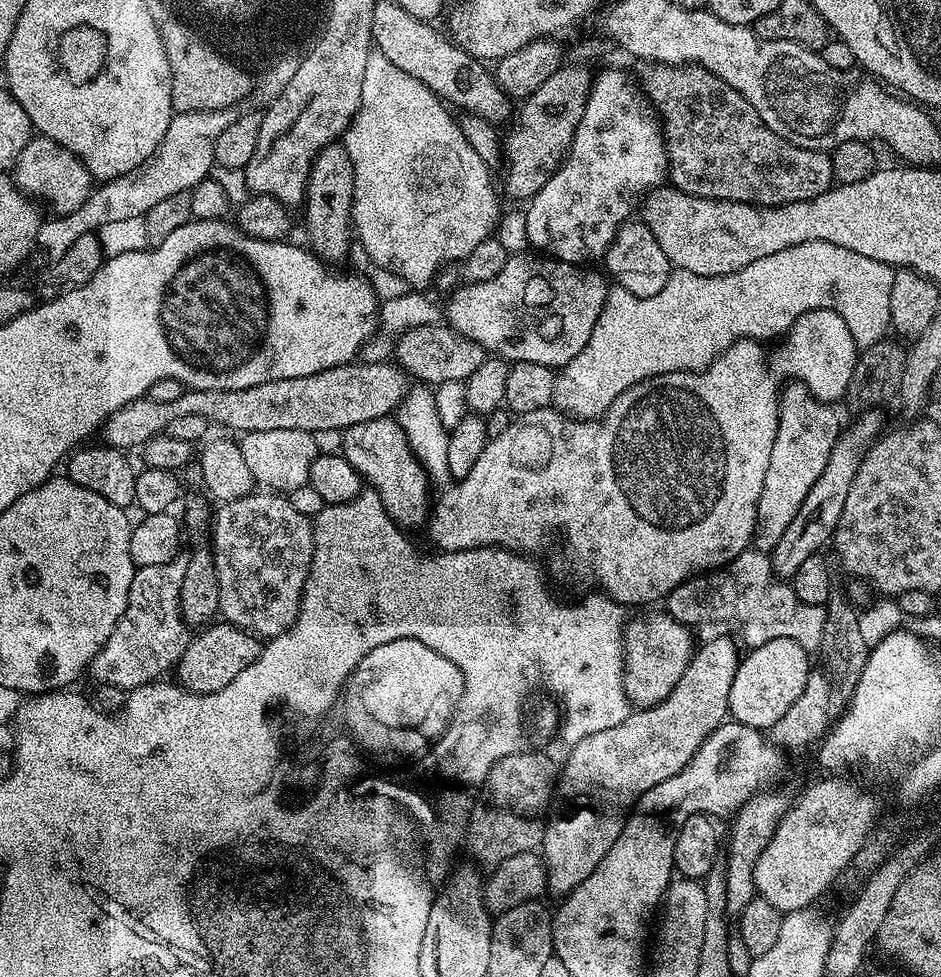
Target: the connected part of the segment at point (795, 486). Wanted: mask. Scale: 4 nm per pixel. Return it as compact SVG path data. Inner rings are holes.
M788 382L780 393L780 417L778 434L774 438L774 450L770 450L770 466L766 469L766 482L758 498L754 544L757 549L770 550L786 534L786 526L794 522L794 514L802 510L802 502L810 494L814 482L818 482L826 462L830 462L830 450L840 437L842 423L836 417L837 409L823 404L799 382Z

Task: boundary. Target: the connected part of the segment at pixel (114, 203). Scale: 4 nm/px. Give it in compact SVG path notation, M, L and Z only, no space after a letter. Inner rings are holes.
M239 107L209 112L175 113L170 126L166 126L166 134L157 146L156 153L143 168L129 172L127 176L103 181L99 186L92 188L82 206L73 212L57 215L54 220L45 219L41 223L36 239L38 256L41 256L44 262L62 258L69 246L76 239L82 238L82 234L99 233L100 228L109 225L110 222L144 218L158 202L165 201L174 194L191 192L194 186L198 186L198 182L209 179L216 164L214 146L218 142L218 137L240 114Z

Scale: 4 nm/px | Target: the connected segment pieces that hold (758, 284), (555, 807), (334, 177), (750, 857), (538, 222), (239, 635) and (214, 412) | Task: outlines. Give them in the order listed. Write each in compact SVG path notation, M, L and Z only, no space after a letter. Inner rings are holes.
M819 240L778 250L778 254L766 254L766 258L750 262L750 266L742 266L742 270L721 276L699 276L673 271L662 290L646 298L638 298L619 286L609 287L602 314L590 334L590 342L586 342L580 353L570 358L570 362L556 372L555 407L582 420L595 420L597 416L603 416L614 398L618 398L618 394L622 394L630 386L666 372L703 370L713 364L734 341L751 338L768 342L775 332L787 333L803 312L819 308L834 310L844 319L857 349L874 346L890 332L890 286L893 271L891 264L866 258L866 254L854 254L854 250L846 250L846 246L834 246L834 242Z
M716 636L713 640L703 641L686 666L686 674L678 678L678 686L674 686L674 690L662 702L629 711L628 717L616 726L598 730L596 734L586 734L586 738L567 749L568 761L559 769L556 791L546 813L544 841L539 846L544 873L548 875L546 888L549 893L563 898L586 882L602 858L606 858L610 846L618 842L624 824L642 794L658 786L658 782L666 782L666 778L674 778L674 774L681 772L700 749L702 742L706 742L708 735L729 719L730 686L734 686L734 674L742 659L742 652L736 649L735 643L737 641L732 636Z
M343 143L328 144L314 158L309 170L307 193L302 201L304 208L304 228L308 231L307 247L315 256L329 265L339 265L339 260L348 256L348 243L354 240L354 225L352 222L352 203L354 202L354 162L350 154L344 149Z
M761 790L752 799L747 800L742 807L731 817L732 829L726 832L726 854L723 857L726 876L726 902L728 912L739 914L750 902L753 896L757 895L756 883L754 882L754 866L766 850L770 838L774 838L774 830L778 830L778 822L783 818L790 807L790 800L787 800L776 790ZM728 844L728 846L727 846Z
M604 68L599 73L595 73L592 89L589 92L589 98L586 102L585 113L578 122L576 133L572 139L572 147L568 149L563 157L562 163L552 177L546 182L546 186L542 186L542 190L538 190L538 194L534 194L532 199L527 201L524 213L524 230L523 235L528 236L528 240L533 244L537 253L543 254L551 259L560 260L563 264L583 265L583 260L599 261L612 244L612 239L616 237L616 231L620 229L621 224L629 219L628 216L632 212L632 207L637 207L638 201L645 194L652 191L653 188L659 188L665 183L668 176L668 151L664 145L664 130L658 119L657 113L654 111L653 105L646 99L643 91L638 87L637 81L632 80L620 68Z
M216 622L191 637L174 669L175 679L181 688L189 688L192 692L210 694L222 690L222 686L230 686L250 662L260 659L261 641L246 629L237 628L227 622Z
M353 362L334 366L330 370L322 370L318 374L306 374L302 378L282 378L262 382L258 386L250 386L246 390L222 390L221 392L218 390L209 392L184 390L179 393L176 400L165 404L149 398L132 400L109 416L107 422L104 423L102 436L111 447L129 450L128 448L134 447L135 444L143 446L153 437L161 435L167 429L168 424L174 422L174 418L186 418L187 416L197 416L208 421L212 426L221 424L222 427L236 432L235 434L261 432L262 430L306 430L313 434L336 431L339 433L355 424L370 422L374 418L382 416L392 416L399 409L409 387L408 373L395 362Z

